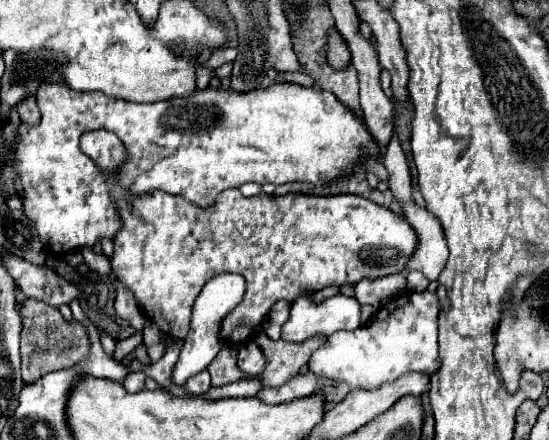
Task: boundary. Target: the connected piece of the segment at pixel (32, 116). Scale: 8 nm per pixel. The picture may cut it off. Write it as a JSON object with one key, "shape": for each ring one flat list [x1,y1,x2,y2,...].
{"shape":[[28,95,28,99,18,107,20,119,28,125,36,125,40,121,40,113,38,113,38,105,34,101,34,95]]}

